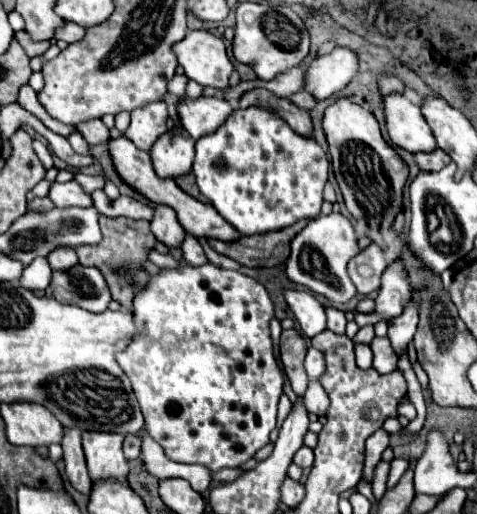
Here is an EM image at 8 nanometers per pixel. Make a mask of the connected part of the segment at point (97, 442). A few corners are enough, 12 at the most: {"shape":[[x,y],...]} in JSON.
{"shape":[[82,433],[92,481],[126,481],[118,433]]}

